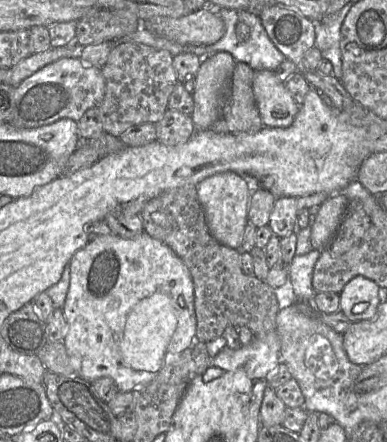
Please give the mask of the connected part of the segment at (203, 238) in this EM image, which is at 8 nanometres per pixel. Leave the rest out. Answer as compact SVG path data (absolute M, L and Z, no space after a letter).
M185 185L160 193L145 203L139 216L144 232L169 246L191 274L197 320L195 341L208 343L222 336L229 325L246 326L255 337L265 335L276 330L279 308L297 300L289 289L280 292L255 275L244 274L240 266L240 251L219 243L211 235L196 185Z

